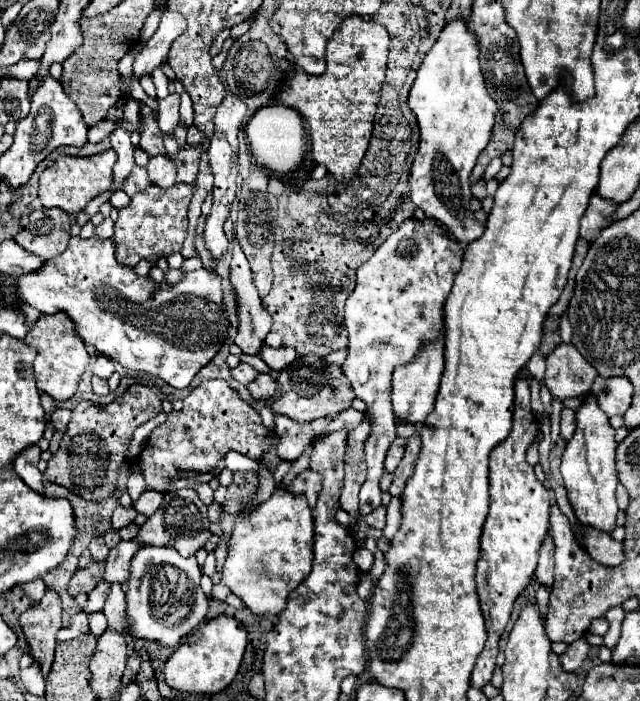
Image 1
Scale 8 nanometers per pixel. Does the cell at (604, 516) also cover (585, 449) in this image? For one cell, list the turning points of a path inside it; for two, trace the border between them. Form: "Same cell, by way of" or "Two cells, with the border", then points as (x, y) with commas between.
Same cell, by way of (600, 512), (583, 477)

